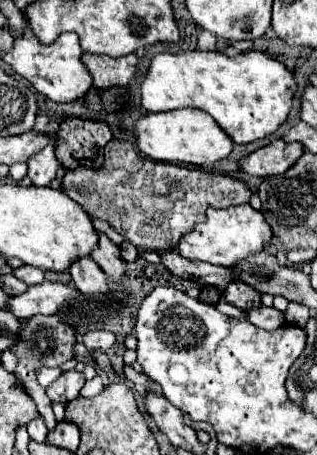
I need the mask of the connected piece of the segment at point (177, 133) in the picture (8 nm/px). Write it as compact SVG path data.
M175 109L175 111L165 111L165 113L147 113L137 121L137 145L139 151L153 159L153 161L165 161L165 163L183 163L183 165L207 165L221 161L229 157L233 151L231 137L207 115L205 111L199 109Z

